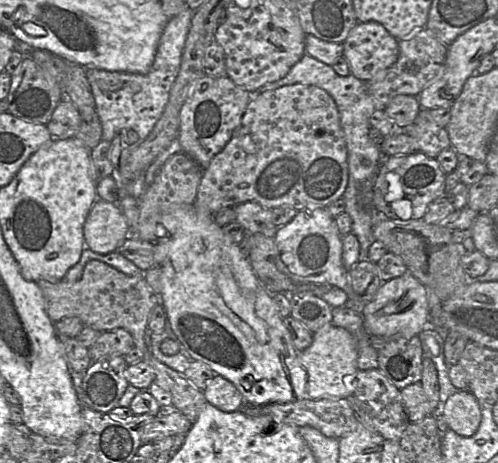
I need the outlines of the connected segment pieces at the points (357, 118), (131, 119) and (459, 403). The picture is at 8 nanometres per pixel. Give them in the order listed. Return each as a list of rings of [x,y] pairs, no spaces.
[[[307,54],[291,68],[285,77],[263,85],[258,91],[263,93],[295,83],[318,86],[329,93],[336,103],[348,152],[348,184],[342,199],[345,202],[345,212],[352,220],[351,233],[357,237],[360,244],[359,261],[368,261],[368,249],[375,241],[372,234],[373,219],[360,204],[360,189],[366,180],[376,177],[380,166],[388,158],[382,154],[379,147],[373,144],[369,138],[371,127],[369,118],[376,109],[381,107],[376,105],[371,95],[367,92],[366,82],[359,80],[353,74],[345,77],[339,76],[334,71],[333,66],[327,65]]]
[[[185,7],[167,22],[153,65],[147,74],[112,72],[84,67],[95,101],[96,113],[102,126],[102,140],[111,142],[115,135],[124,129],[136,131],[141,141],[151,133],[165,110],[170,91],[180,71],[182,54],[194,12],[190,7]]]
[[[459,390],[447,399],[443,417],[451,430],[472,437],[481,425],[482,407],[470,390]]]

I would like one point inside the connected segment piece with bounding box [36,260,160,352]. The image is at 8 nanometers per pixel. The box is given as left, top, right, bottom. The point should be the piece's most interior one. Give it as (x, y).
(104, 299)

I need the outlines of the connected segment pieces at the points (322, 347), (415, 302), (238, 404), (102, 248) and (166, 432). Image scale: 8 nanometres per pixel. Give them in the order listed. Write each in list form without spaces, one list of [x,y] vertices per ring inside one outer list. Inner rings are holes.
[[[332,323],[313,333],[311,345],[299,352],[299,359],[307,372],[307,396],[314,400],[339,400],[351,394],[359,371],[358,352],[353,336],[344,328]]]
[[[409,272],[401,277],[383,282],[375,297],[365,303],[362,319],[364,328],[370,336],[403,335],[411,337],[419,335],[424,324],[429,321],[427,289]]]
[[[215,375],[203,391],[210,404],[225,412],[234,412],[248,405],[236,386],[221,375]]]
[[[97,199],[85,220],[83,236],[85,248],[109,254],[129,237],[129,226],[116,204]]]
[[[161,407],[154,421],[145,428],[142,444],[152,443],[156,439],[173,437],[180,433],[187,433],[192,422],[176,407]]]

